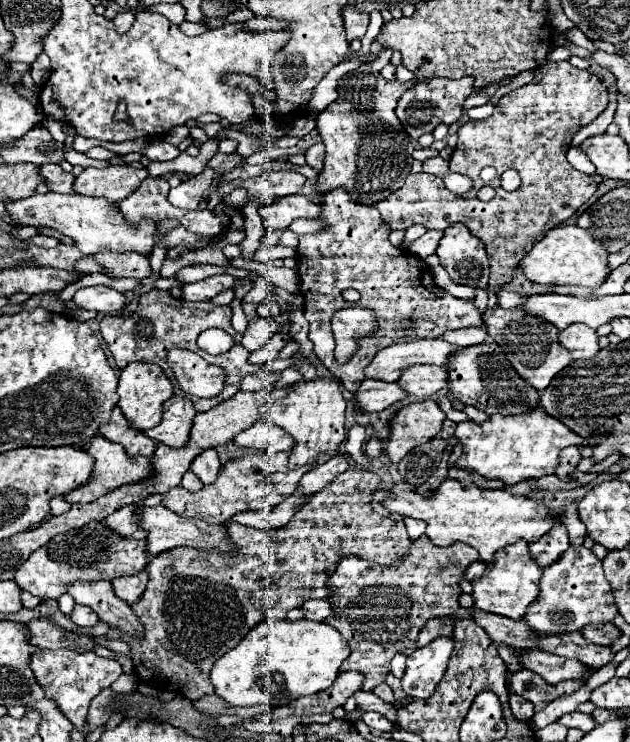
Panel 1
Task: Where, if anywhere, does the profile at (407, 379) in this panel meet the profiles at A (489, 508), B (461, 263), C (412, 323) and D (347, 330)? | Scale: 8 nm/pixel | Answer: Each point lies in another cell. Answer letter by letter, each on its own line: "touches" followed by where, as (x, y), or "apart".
A: apart
B: apart
C: apart
D: apart

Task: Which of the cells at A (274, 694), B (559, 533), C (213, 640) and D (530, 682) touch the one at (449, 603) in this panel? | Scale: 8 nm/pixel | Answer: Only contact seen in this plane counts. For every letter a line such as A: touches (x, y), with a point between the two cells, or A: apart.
A: touches (342, 638)
B: apart
C: touches (373, 559)
D: apart

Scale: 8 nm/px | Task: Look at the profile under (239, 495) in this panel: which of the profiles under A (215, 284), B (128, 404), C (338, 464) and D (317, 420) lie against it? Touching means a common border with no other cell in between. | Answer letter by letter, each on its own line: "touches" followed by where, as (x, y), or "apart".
A: apart
B: apart
C: touches (304, 474)
D: touches (298, 466)

